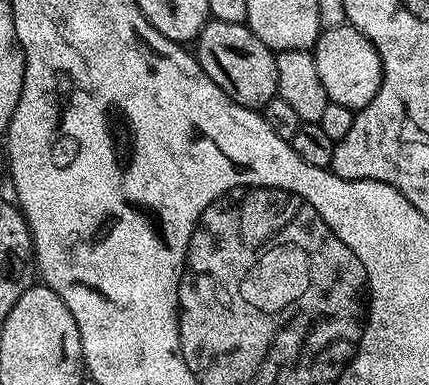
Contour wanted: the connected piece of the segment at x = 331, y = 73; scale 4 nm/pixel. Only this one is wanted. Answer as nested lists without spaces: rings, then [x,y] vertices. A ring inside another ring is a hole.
[[[348,24],[322,29],[312,56],[315,68],[319,68],[319,80],[323,80],[323,88],[327,88],[331,102],[343,104],[355,112],[371,104],[375,92],[381,87],[381,57],[367,36]]]

